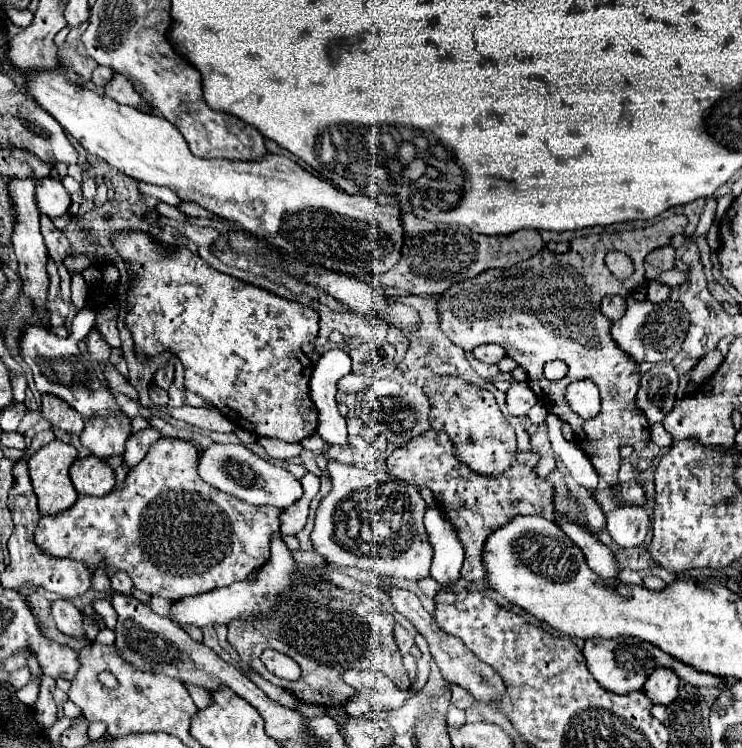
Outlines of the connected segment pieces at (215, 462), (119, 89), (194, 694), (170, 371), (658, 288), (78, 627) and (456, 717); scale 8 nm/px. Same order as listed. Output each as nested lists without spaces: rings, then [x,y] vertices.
[[[212,444],[200,454],[200,476],[210,486],[232,494],[248,504],[266,504],[276,508],[288,508],[302,498],[302,484],[288,470],[270,464],[252,454],[242,444]]]
[[[114,74],[114,78],[106,84],[104,94],[112,100],[116,100],[118,104],[126,104],[126,106],[134,106],[134,108],[142,108],[144,100],[140,98],[140,94],[134,90],[134,86],[128,82],[128,78]]]
[[[185,684],[192,700],[198,709],[206,708],[211,703],[210,692],[193,684]]]
[[[164,364],[156,376],[154,376],[154,384],[162,390],[168,390],[168,386],[172,384],[172,378],[174,378],[174,366],[172,364]]]
[[[654,280],[654,282],[650,282],[650,288],[648,288],[648,296],[646,298],[650,302],[664,302],[668,298],[668,294],[670,294],[670,288]]]
[[[54,600],[50,604],[50,610],[52,610],[52,616],[54,616],[54,622],[56,622],[56,628],[72,638],[72,640],[86,640],[86,632],[84,632],[84,614],[70,602],[70,600]]]
[[[448,706],[446,720],[448,720],[448,726],[450,726],[450,728],[460,728],[462,724],[466,724],[464,710],[460,710],[460,708],[456,708],[456,706]]]

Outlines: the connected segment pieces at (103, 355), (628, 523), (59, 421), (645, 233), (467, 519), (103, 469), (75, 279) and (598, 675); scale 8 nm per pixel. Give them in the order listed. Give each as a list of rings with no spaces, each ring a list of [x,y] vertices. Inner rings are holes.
[[[90,332],[88,336],[88,350],[94,358],[94,362],[108,362],[108,356],[110,356],[110,346],[104,342],[104,338],[100,336],[100,332]]]
[[[634,504],[616,506],[608,514],[606,522],[608,522],[606,528],[608,528],[612,540],[622,548],[640,546],[650,528],[650,518],[648,518],[646,510],[642,506],[634,506]]]
[[[42,394],[41,414],[54,426],[60,430],[66,430],[70,434],[80,434],[84,428],[84,420],[72,406],[68,406],[62,398],[56,398],[52,394]]]
[[[670,216],[666,220],[656,220],[640,232],[634,232],[634,240],[622,242],[618,236],[608,236],[608,234],[588,234],[574,238],[570,242],[570,252],[566,254],[556,254],[548,248],[540,250],[526,262],[520,262],[520,266],[512,266],[512,270],[488,270],[468,282],[460,282],[456,286],[450,286],[444,294],[442,300],[438,302],[438,312],[440,312],[440,328],[442,332],[462,350],[474,350],[480,344],[498,344],[500,348],[506,350],[506,356],[512,358],[518,366],[522,366],[528,374],[528,386],[534,390],[538,402],[550,412],[556,414],[562,422],[568,422],[576,434],[576,446],[590,458],[592,466],[596,468],[598,476],[610,482],[610,486],[618,486],[618,466],[620,466],[620,446],[622,444],[636,444],[636,442],[650,442],[650,428],[648,420],[640,410],[636,410],[636,392],[640,386],[640,364],[626,354],[624,350],[618,348],[610,334],[612,322],[600,312],[600,302],[604,296],[618,294],[618,296],[630,296],[642,282],[644,282],[644,258],[648,252],[670,244],[670,238],[674,234],[682,234],[686,228],[686,216]],[[610,250],[622,250],[632,258],[634,264],[634,274],[628,280],[618,280],[614,274],[606,268],[604,258]],[[550,360],[564,360],[570,368],[568,376],[564,382],[546,382],[544,378],[544,362]],[[576,380],[592,380],[602,398],[602,412],[600,416],[592,420],[582,420],[578,414],[570,410],[570,406],[564,400],[564,390],[570,382]]]
[[[428,430],[406,442],[402,448],[394,450],[386,462],[388,462],[388,472],[394,478],[402,482],[412,482],[412,486],[428,486],[434,492],[436,504],[444,510],[444,514],[448,514],[448,518],[452,518],[452,524],[456,526],[458,538],[466,552],[460,574],[464,580],[472,582],[484,578],[486,572],[482,560],[484,542],[494,530],[502,528],[520,514],[544,516],[554,522],[556,516],[554,486],[546,478],[536,476],[534,468],[538,460],[540,456],[534,450],[518,452],[512,466],[504,474],[500,476],[474,474],[472,470],[468,470],[468,466],[456,462],[452,454],[452,442],[444,432]]]
[[[94,454],[84,460],[76,460],[72,464],[70,478],[78,494],[88,494],[88,496],[104,496],[116,486],[116,476],[112,466]]]
[[[74,274],[72,276],[72,304],[78,308],[78,310],[82,310],[84,308],[84,296],[86,296],[86,292],[88,292],[88,288],[86,288],[86,282],[84,282],[84,278],[80,276],[80,274]]]
[[[592,638],[586,640],[586,646],[582,650],[584,658],[586,658],[586,666],[592,672],[592,676],[596,678],[596,682],[606,688],[612,690],[616,694],[628,694],[632,690],[642,690],[648,674],[652,670],[656,670],[658,666],[670,666],[672,670],[676,670],[678,676],[686,676],[686,682],[694,684],[694,686],[720,686],[726,680],[724,678],[716,678],[712,674],[704,674],[698,670],[692,670],[688,664],[674,660],[672,656],[664,654],[660,648],[652,646],[650,642],[638,640],[638,638]]]

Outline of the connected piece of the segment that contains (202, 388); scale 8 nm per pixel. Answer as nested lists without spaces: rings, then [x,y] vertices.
[[[116,232],[114,246],[130,262],[132,290],[128,292],[126,326],[134,336],[140,362],[146,362],[162,350],[170,350],[184,364],[184,388],[218,408],[236,428],[256,436],[298,444],[316,432],[318,418],[308,390],[314,364],[300,350],[302,344],[318,336],[318,314],[310,306],[222,274],[186,248],[164,252],[164,248],[144,232]]]

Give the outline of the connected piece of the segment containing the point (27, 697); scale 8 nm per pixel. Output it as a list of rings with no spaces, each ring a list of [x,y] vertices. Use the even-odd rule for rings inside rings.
[[[32,676],[30,682],[16,692],[16,698],[18,698],[20,702],[26,702],[26,704],[28,704],[28,702],[36,702],[38,692],[40,692],[40,678]]]

